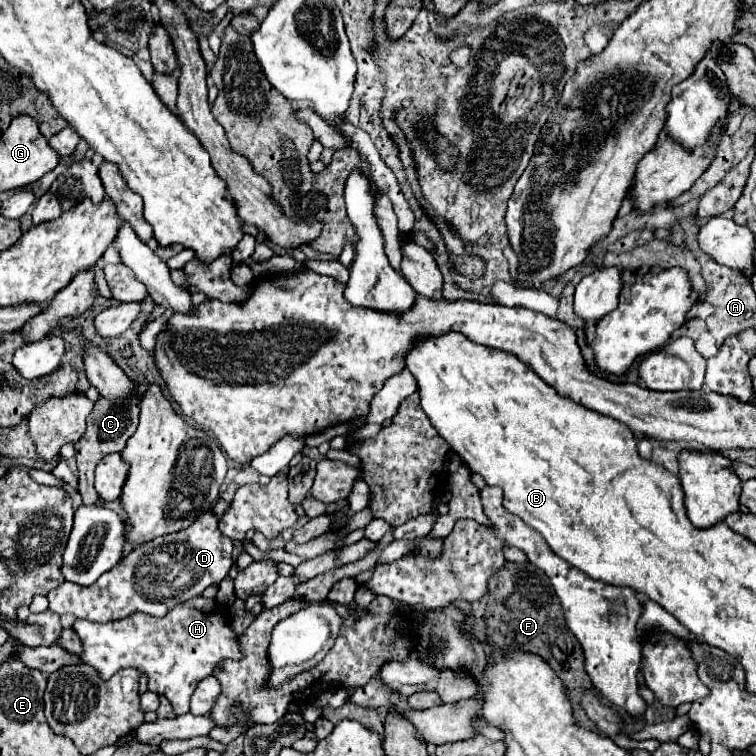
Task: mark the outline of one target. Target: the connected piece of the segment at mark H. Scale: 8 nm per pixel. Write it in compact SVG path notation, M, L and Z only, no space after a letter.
M193 598L175 606L167 616L155 618L135 612L113 622L75 622L75 630L83 642L81 662L99 670L101 678L111 678L121 668L137 668L149 676L149 690L167 696L175 714L189 712L189 698L199 680L207 678L215 664L223 658L241 658L237 636L233 634L225 614L227 608L217 600Z

